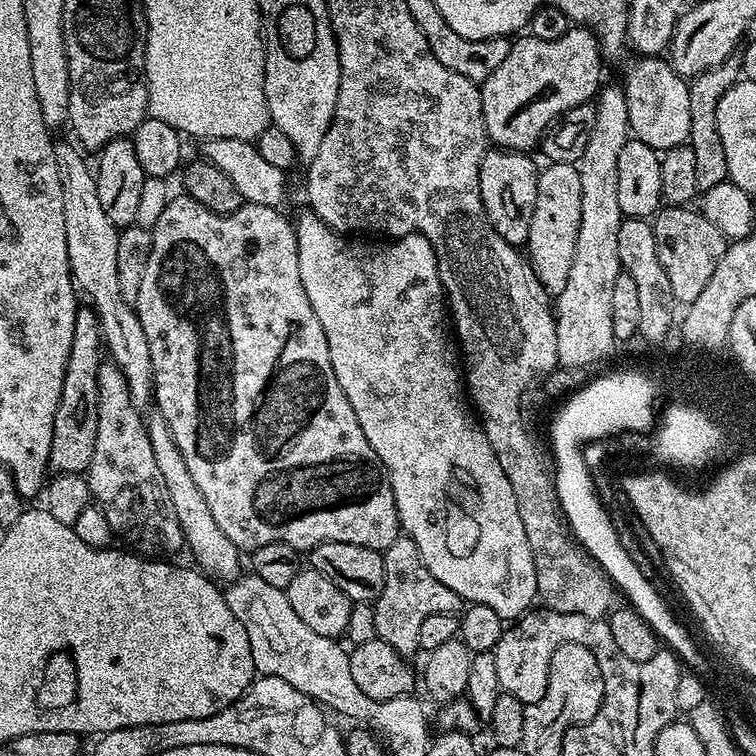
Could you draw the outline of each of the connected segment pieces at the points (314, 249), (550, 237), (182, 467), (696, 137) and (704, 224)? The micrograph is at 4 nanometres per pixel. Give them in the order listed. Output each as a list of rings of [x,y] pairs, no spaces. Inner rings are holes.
[[[305,210],[300,217],[295,217],[294,227],[298,242],[298,270],[302,274],[302,286],[306,290],[306,298],[310,298],[310,306],[314,306],[314,314],[318,314],[318,322],[322,322],[322,330],[326,334],[326,346],[330,346],[330,366],[334,366],[334,378],[338,378],[342,394],[346,394],[350,406],[354,406],[354,414],[358,414],[358,426],[362,426],[366,442],[374,446],[374,454],[378,454],[382,466],[388,471],[401,529],[411,536],[418,546],[418,554],[422,554],[426,570],[430,570],[430,574],[434,574],[438,582],[450,586],[460,596],[461,601],[490,606],[490,610],[494,610],[494,614],[498,614],[501,620],[515,621],[529,611],[537,599],[534,558],[530,542],[526,542],[526,530],[522,526],[522,517],[518,515],[518,501],[514,499],[510,478],[506,478],[502,466],[498,466],[498,458],[490,446],[490,438],[486,438],[484,425],[480,423],[466,399],[466,388],[462,383],[462,360],[458,355],[457,341],[450,335],[450,312],[446,307],[446,293],[444,285],[440,283],[438,262],[432,243],[420,232],[407,232],[405,236],[380,242],[384,244],[363,244],[360,241],[363,239],[349,238],[347,235],[335,232],[311,210]]]
[[[549,163],[547,167],[536,178],[536,201],[530,218],[526,256],[549,297],[558,298],[562,290],[566,290],[566,278],[570,278],[570,266],[574,262],[578,222],[582,218],[582,182],[575,163]]]
[[[170,444],[170,450],[168,452],[170,454],[154,456],[154,458],[158,461],[158,470],[162,470],[162,478],[166,482],[166,490],[170,494],[170,502],[176,511],[180,528],[184,532],[184,542],[187,551],[192,551],[193,558],[197,560],[195,563],[213,581],[221,582],[220,580],[226,580],[225,582],[235,582],[239,580],[242,576],[242,570],[240,570],[241,549],[236,548],[234,542],[230,542],[230,538],[226,538],[226,534],[222,534],[222,529],[218,527],[218,522],[214,522],[214,514],[210,514],[210,506],[206,506],[206,498],[202,498],[202,490],[198,490],[197,484],[194,483],[194,477],[190,475],[190,469],[186,467],[186,462],[182,458],[178,446],[176,444]]]
[[[739,59],[723,60],[716,68],[707,68],[689,83],[690,94],[690,134],[687,144],[694,150],[696,172],[701,189],[715,184],[725,183],[728,179],[726,170],[726,149],[722,147],[722,134],[718,134],[718,102],[722,102],[722,94],[730,90],[742,72]]]
[[[664,206],[655,213],[654,219],[651,221],[654,230],[654,246],[658,246],[658,262],[662,262],[662,270],[666,270],[666,278],[670,278],[670,296],[673,301],[681,300],[681,305],[687,306],[692,303],[694,298],[698,298],[698,294],[702,292],[702,286],[706,282],[710,282],[710,274],[714,274],[714,266],[718,266],[718,262],[722,258],[726,247],[726,237],[722,234],[722,230],[718,230],[718,226],[714,222],[710,222],[710,218],[706,218],[703,212],[692,206]]]

